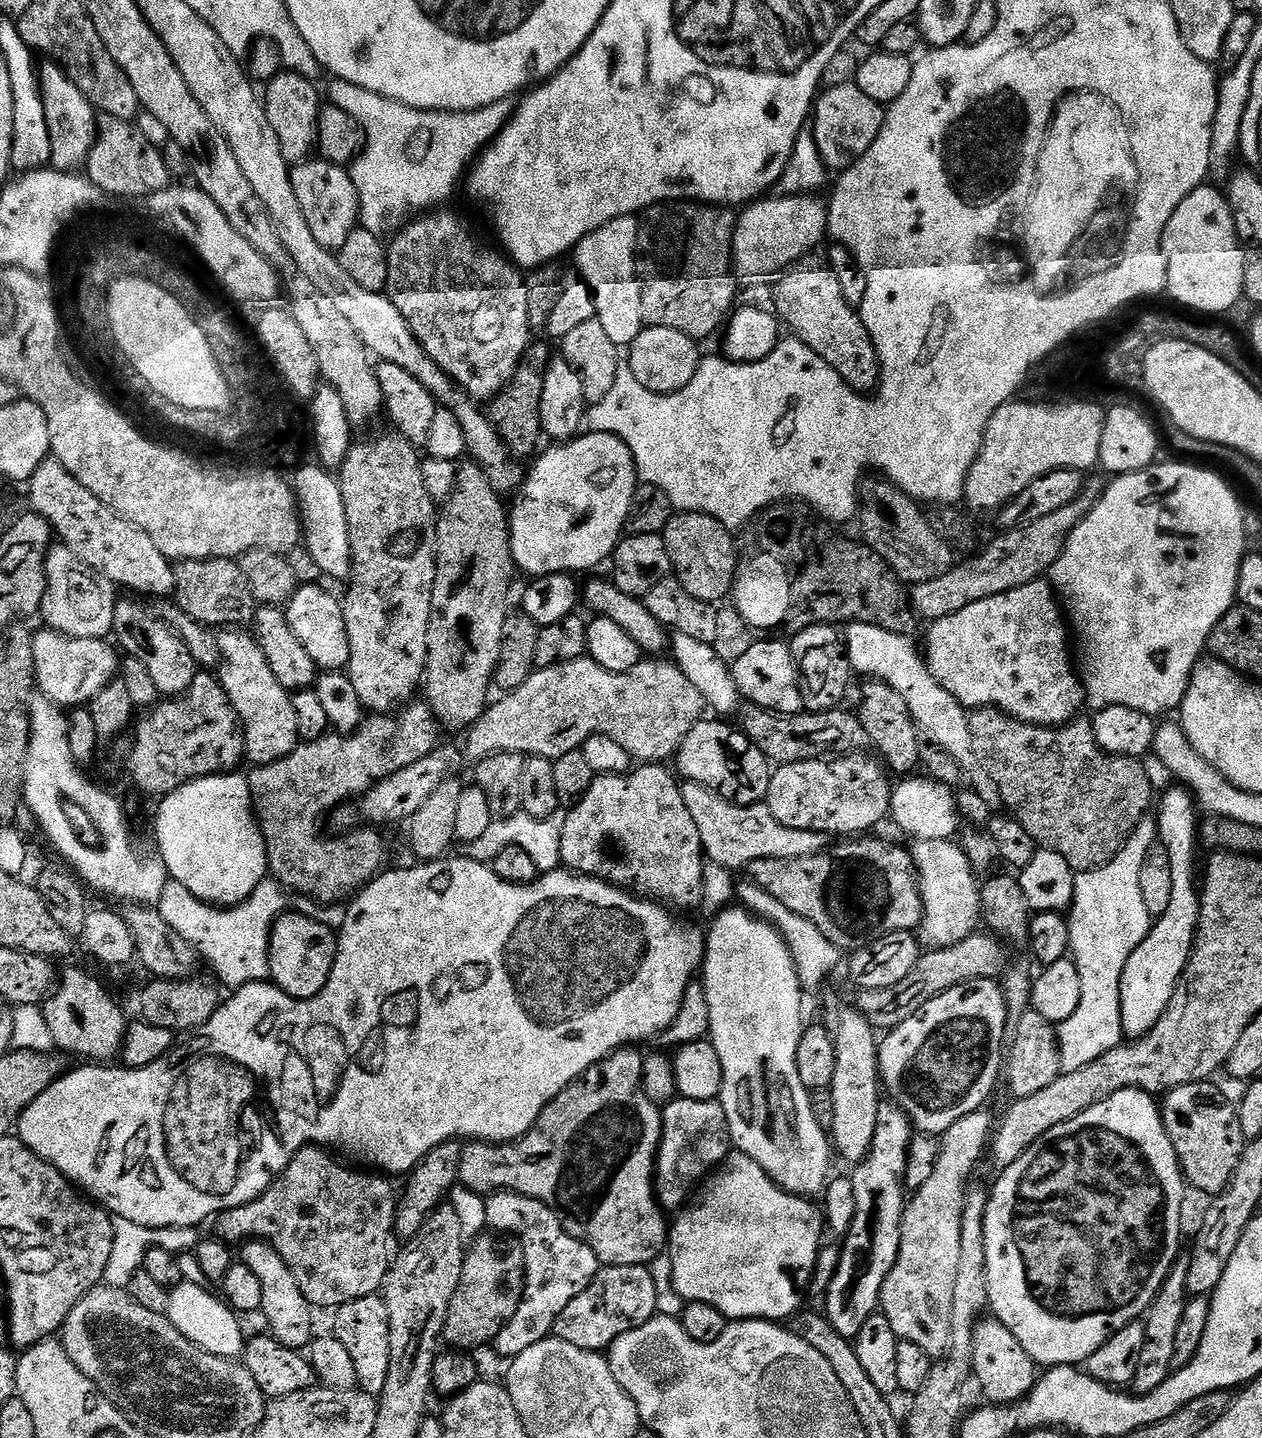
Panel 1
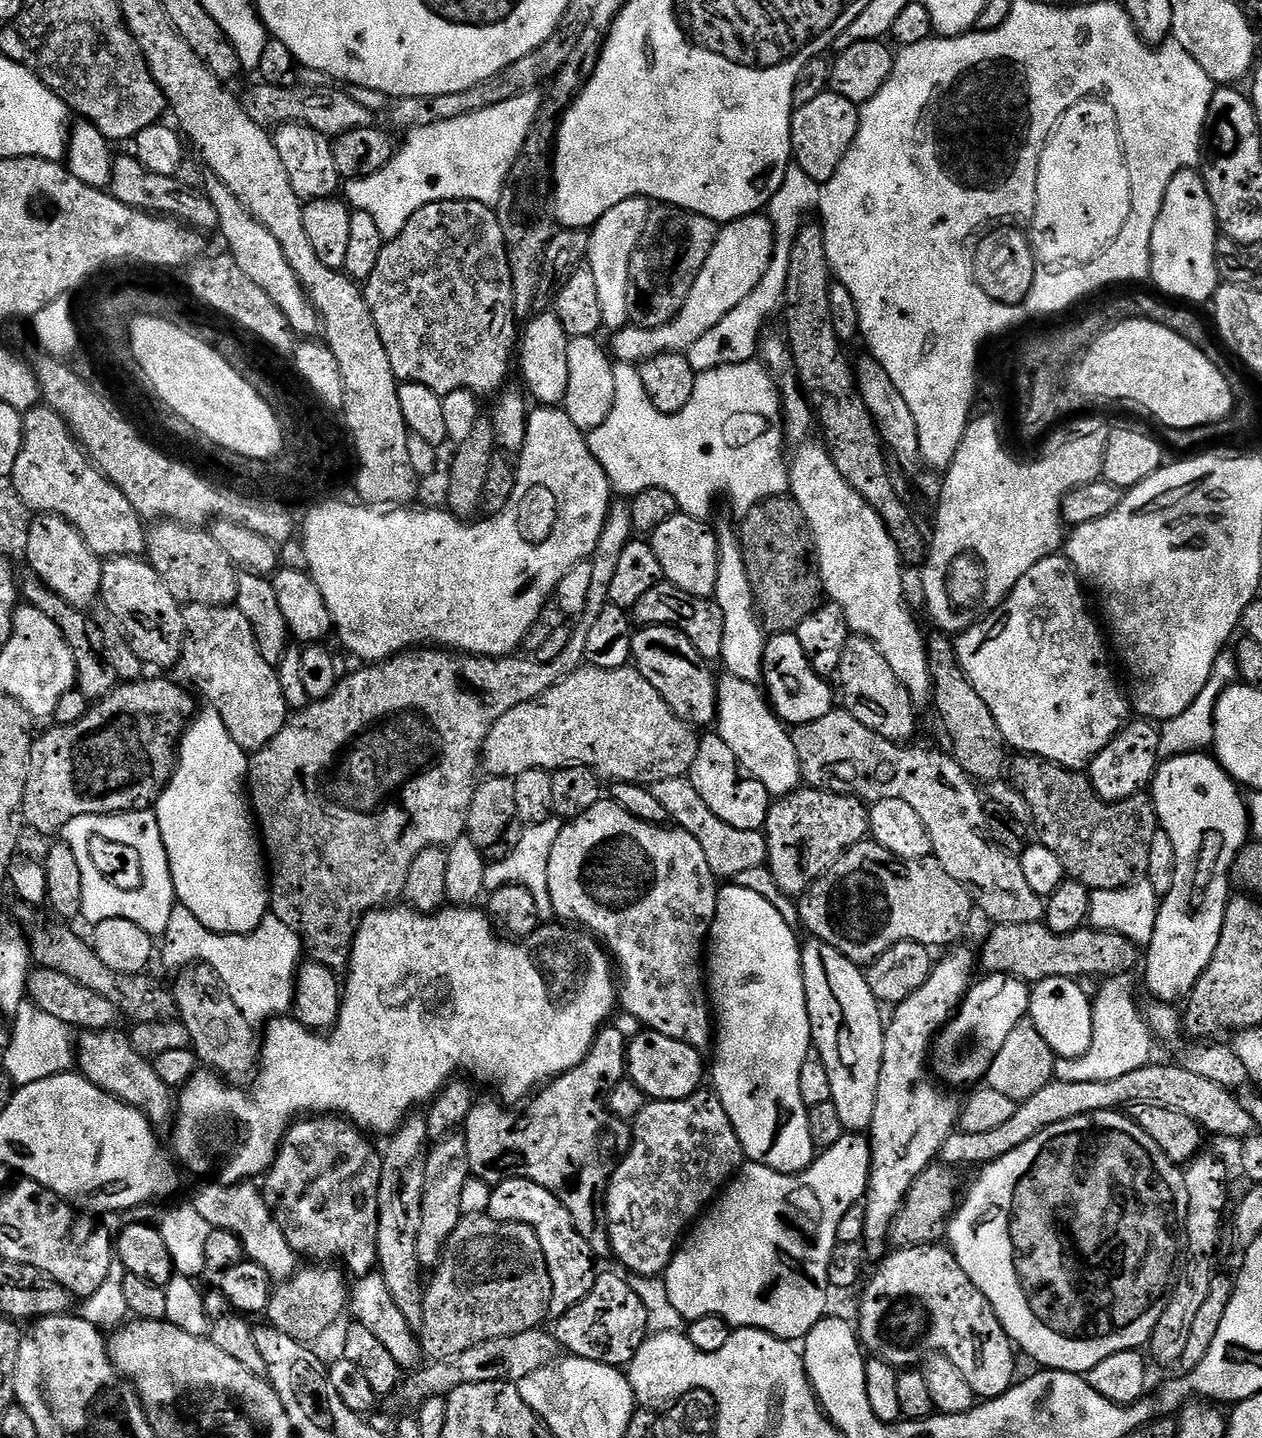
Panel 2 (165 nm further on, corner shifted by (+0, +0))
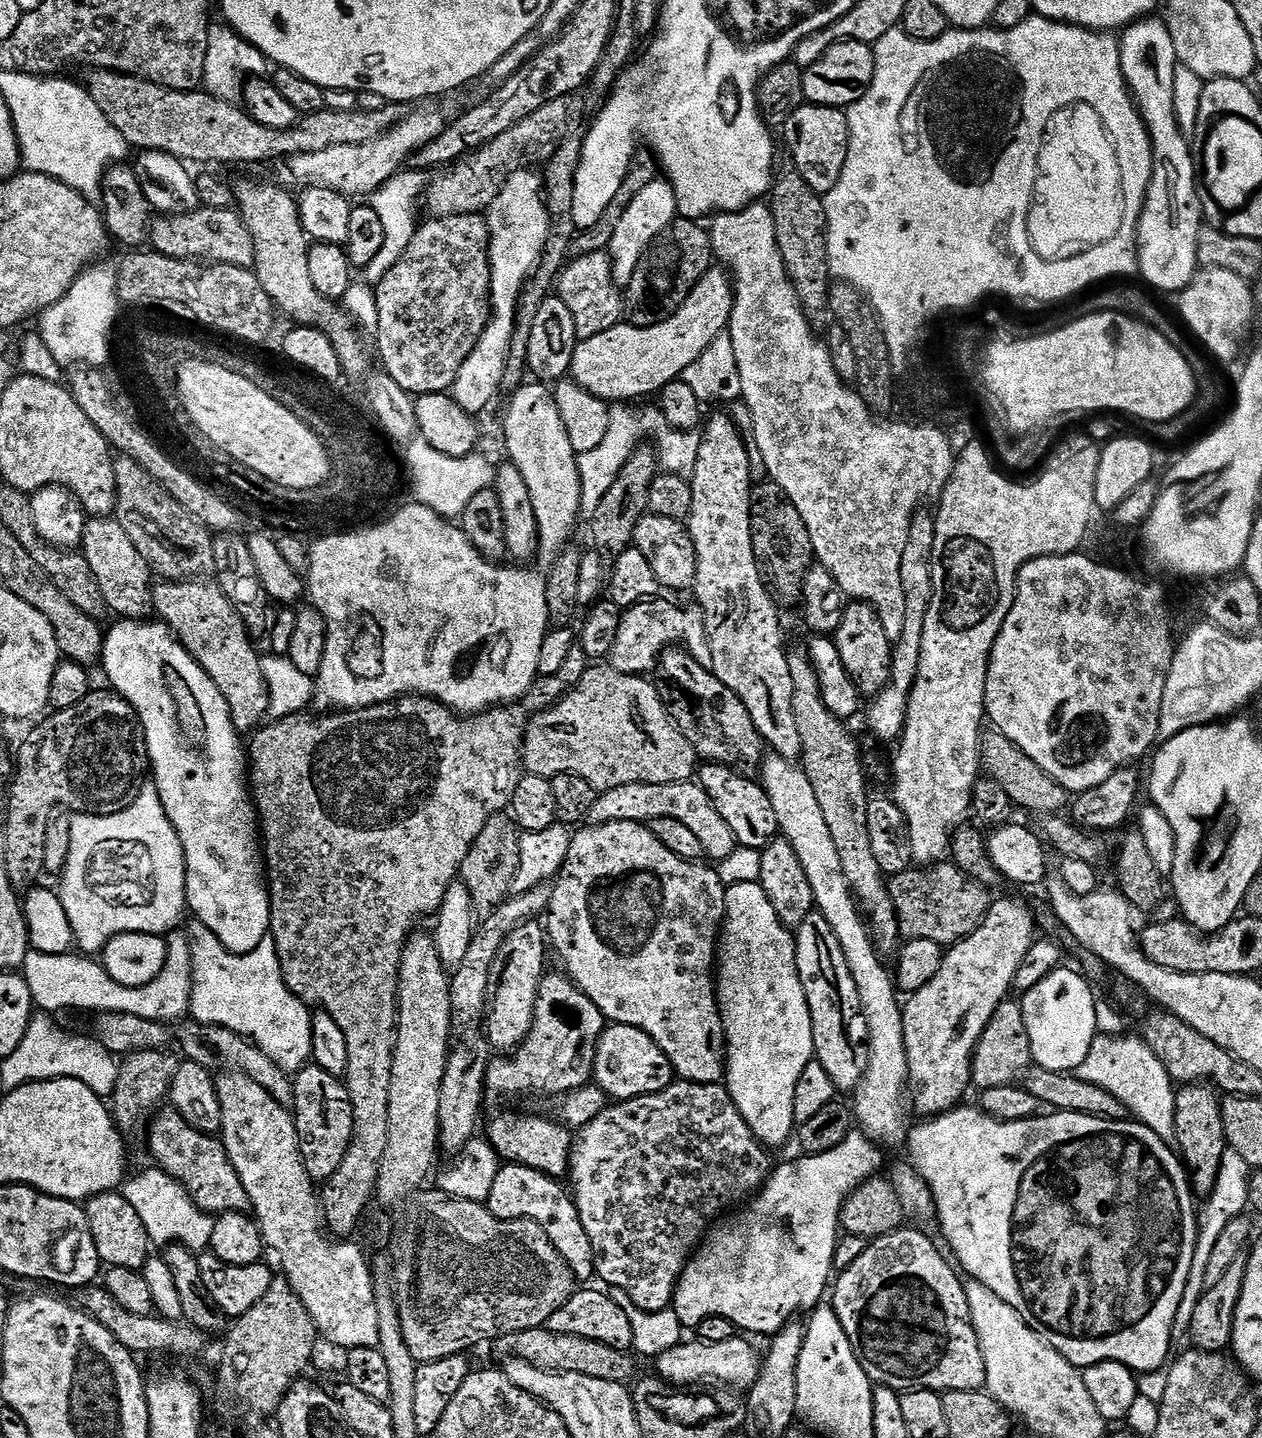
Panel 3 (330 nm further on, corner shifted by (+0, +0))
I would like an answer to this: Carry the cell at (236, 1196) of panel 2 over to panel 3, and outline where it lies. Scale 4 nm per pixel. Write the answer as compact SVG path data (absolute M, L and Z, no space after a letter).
M171 1106L155 1113L147 1129L147 1136L148 1146L152 1150L153 1158L156 1159L153 1161L163 1172L183 1184L192 1201L203 1212L219 1214L249 1211L246 1186L242 1186L242 1178L230 1162L223 1139L207 1132L199 1132L193 1124L188 1123L188 1119L181 1112L177 1112Z

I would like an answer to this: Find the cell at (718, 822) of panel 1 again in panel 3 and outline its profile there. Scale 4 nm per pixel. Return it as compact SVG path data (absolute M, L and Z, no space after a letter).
M696 782L614 786L614 790L599 793L594 806L590 806L588 811L588 820L593 824L621 820L647 825L662 818L674 818L674 822L683 822L697 836L698 842L702 842L702 850L709 861L719 862L726 859L738 846L730 826L726 826L726 818L718 814L718 810L712 805L712 799Z

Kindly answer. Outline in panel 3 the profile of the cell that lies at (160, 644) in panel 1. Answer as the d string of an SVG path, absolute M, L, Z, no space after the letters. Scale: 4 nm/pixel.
M89 519L84 525L82 551L86 562L90 562L90 570L94 570L94 578L98 578L102 598L113 613L117 612L115 614L117 617L125 620L144 620L151 617L148 615L153 615L154 573L148 567L146 558L138 554L138 546L130 542L130 534L122 530L122 526L116 519Z

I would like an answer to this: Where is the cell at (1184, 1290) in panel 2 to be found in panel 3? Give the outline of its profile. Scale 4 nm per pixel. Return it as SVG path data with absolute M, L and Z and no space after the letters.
M1185 1084L1176 1088L1170 1132L1176 1135L1175 1147L1187 1171L1193 1193L1200 1198L1211 1196L1217 1188L1216 1183L1225 1167L1224 1152L1229 1151L1228 1139L1222 1126L1220 1102L1217 1089L1210 1084Z

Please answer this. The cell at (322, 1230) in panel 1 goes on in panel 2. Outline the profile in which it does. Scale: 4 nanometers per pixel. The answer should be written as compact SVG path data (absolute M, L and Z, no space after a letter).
M339 1114L301 1119L284 1133L276 1160L262 1184L268 1209L297 1257L339 1262L356 1278L369 1275L377 1267L378 1258L378 1194L384 1157L367 1138Z

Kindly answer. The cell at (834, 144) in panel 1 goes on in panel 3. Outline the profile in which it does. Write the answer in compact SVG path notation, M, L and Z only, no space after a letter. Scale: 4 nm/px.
M806 102L794 110L794 114L790 114L782 135L796 163L793 164L794 171L804 179L806 186L810 186L810 190L823 194L838 186L838 178L842 178L842 166L846 166L846 154L850 146L850 126L845 109Z

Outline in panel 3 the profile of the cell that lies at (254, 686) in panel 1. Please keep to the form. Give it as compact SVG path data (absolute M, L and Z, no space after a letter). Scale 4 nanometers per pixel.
M203 579L164 580L152 589L152 601L155 611L160 612L159 619L167 624L168 631L210 674L210 678L219 692L226 698L231 712L231 721L237 732L246 734L253 731L266 717L269 706L268 685L262 674L261 653L256 653L253 637L242 622L238 610L226 598L220 585L209 584Z

